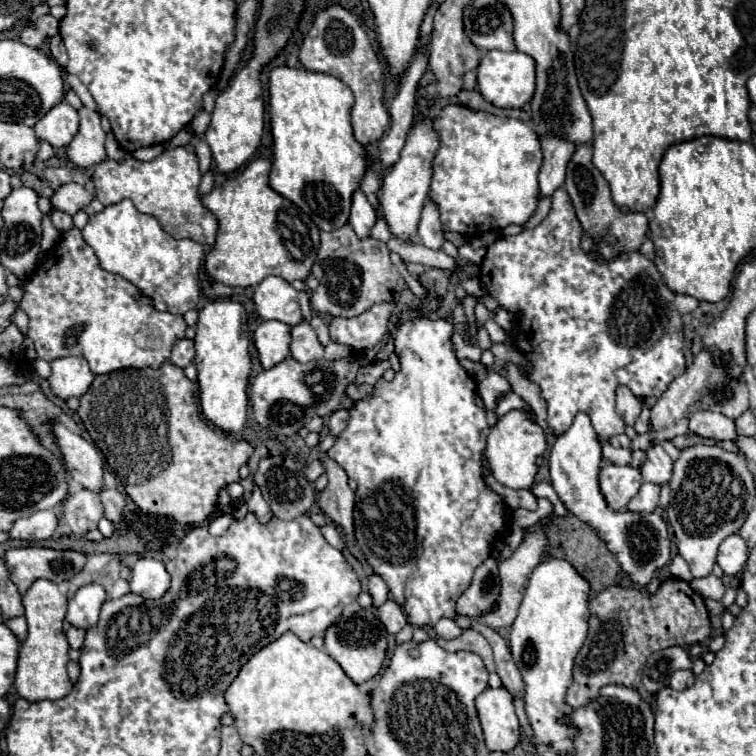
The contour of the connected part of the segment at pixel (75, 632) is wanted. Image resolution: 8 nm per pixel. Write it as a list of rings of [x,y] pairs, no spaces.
[[[71,627],[67,631],[67,641],[69,641],[69,647],[71,649],[79,649],[83,645],[83,639],[85,639],[85,631],[83,629],[75,629]]]

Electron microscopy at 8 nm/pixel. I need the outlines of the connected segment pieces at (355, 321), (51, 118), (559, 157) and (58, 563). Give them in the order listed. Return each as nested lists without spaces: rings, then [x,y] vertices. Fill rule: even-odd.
[[[379,303],[379,305],[373,305],[371,309],[363,311],[357,317],[329,317],[331,341],[347,345],[353,353],[361,353],[365,349],[371,349],[387,335],[387,323],[389,323],[389,317],[393,311],[395,311],[395,303]]]
[[[61,101],[33,125],[33,131],[53,147],[67,147],[79,131],[79,115],[69,103]]]
[[[547,135],[541,141],[543,151],[543,165],[539,171],[539,199],[553,195],[555,189],[559,189],[565,181],[565,169],[575,153],[575,145],[561,139]]]
[[[13,547],[7,549],[3,561],[19,593],[25,593],[37,579],[49,579],[53,583],[71,579],[81,571],[85,555],[77,551],[55,551],[47,547]]]

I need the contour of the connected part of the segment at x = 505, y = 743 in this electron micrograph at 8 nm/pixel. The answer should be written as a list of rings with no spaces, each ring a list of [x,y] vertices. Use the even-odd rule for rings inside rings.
[[[487,687],[477,699],[477,717],[489,751],[511,751],[519,741],[519,719],[507,689]]]

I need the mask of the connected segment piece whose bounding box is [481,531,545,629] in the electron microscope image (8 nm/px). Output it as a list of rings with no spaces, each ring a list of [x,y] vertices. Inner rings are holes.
[[[531,531],[523,543],[519,545],[519,549],[503,563],[499,563],[499,583],[501,583],[501,589],[499,589],[499,601],[495,603],[495,609],[491,609],[491,613],[483,613],[483,621],[487,627],[493,627],[493,629],[503,629],[503,627],[509,627],[515,617],[517,617],[517,609],[521,605],[521,599],[523,599],[523,593],[527,589],[527,581],[533,573],[533,569],[539,565],[541,561],[541,555],[543,555],[543,547],[545,547],[545,533],[543,531]]]

